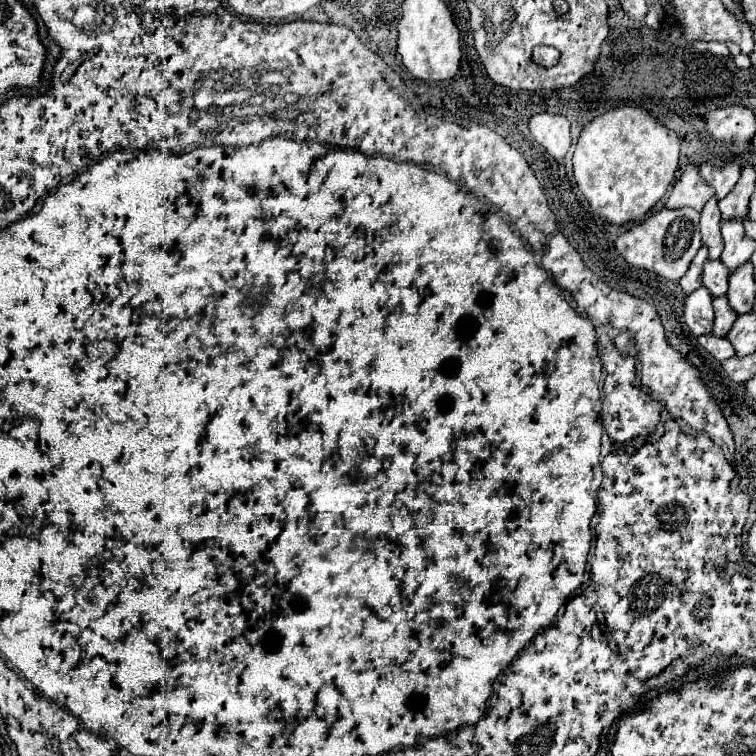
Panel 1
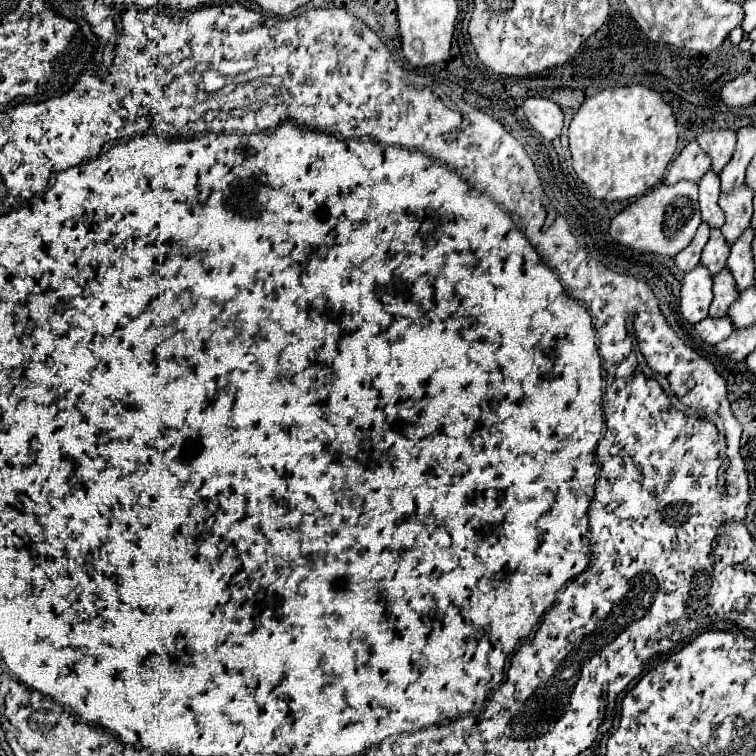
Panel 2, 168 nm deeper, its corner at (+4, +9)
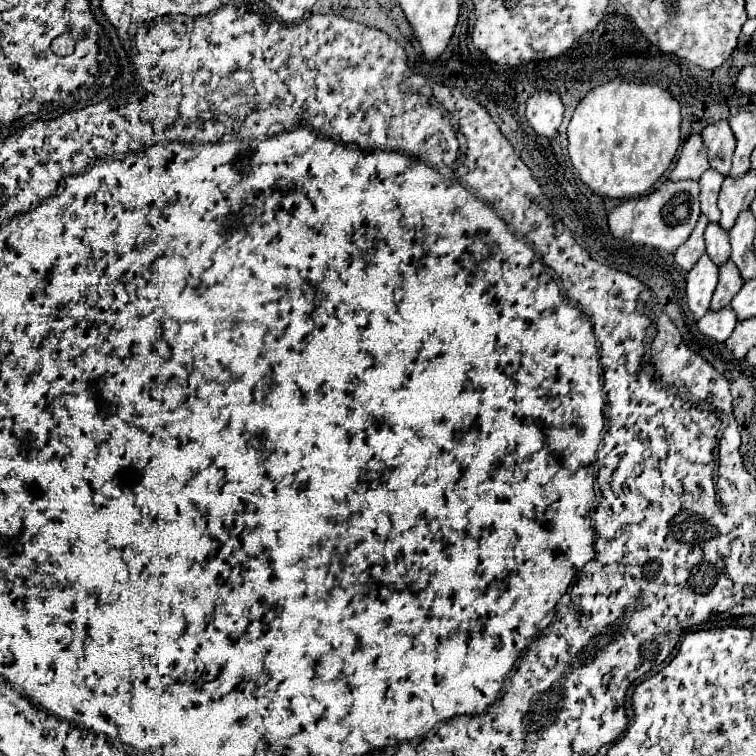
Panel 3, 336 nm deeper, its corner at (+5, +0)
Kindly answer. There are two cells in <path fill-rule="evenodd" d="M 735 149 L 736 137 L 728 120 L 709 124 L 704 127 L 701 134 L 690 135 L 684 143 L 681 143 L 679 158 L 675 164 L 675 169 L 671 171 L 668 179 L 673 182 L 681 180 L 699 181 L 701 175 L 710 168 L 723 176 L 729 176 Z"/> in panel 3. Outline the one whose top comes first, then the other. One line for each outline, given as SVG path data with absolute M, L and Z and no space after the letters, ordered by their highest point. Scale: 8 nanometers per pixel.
M728 120L707 125L700 135L708 149L710 168L723 176L729 176L736 149L736 137Z
M700 134L690 135L684 143L681 143L681 152L675 169L668 176L670 181L681 180L699 181L701 175L710 169L708 149L703 144Z

